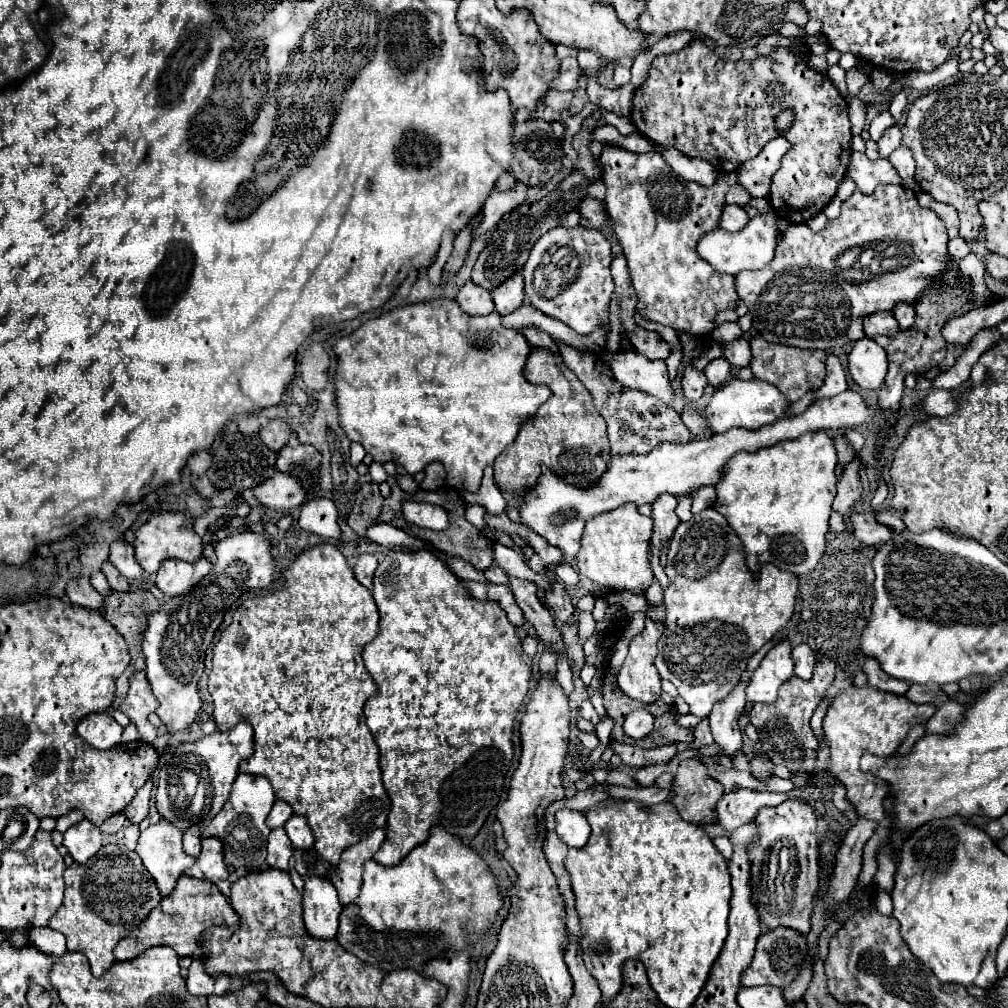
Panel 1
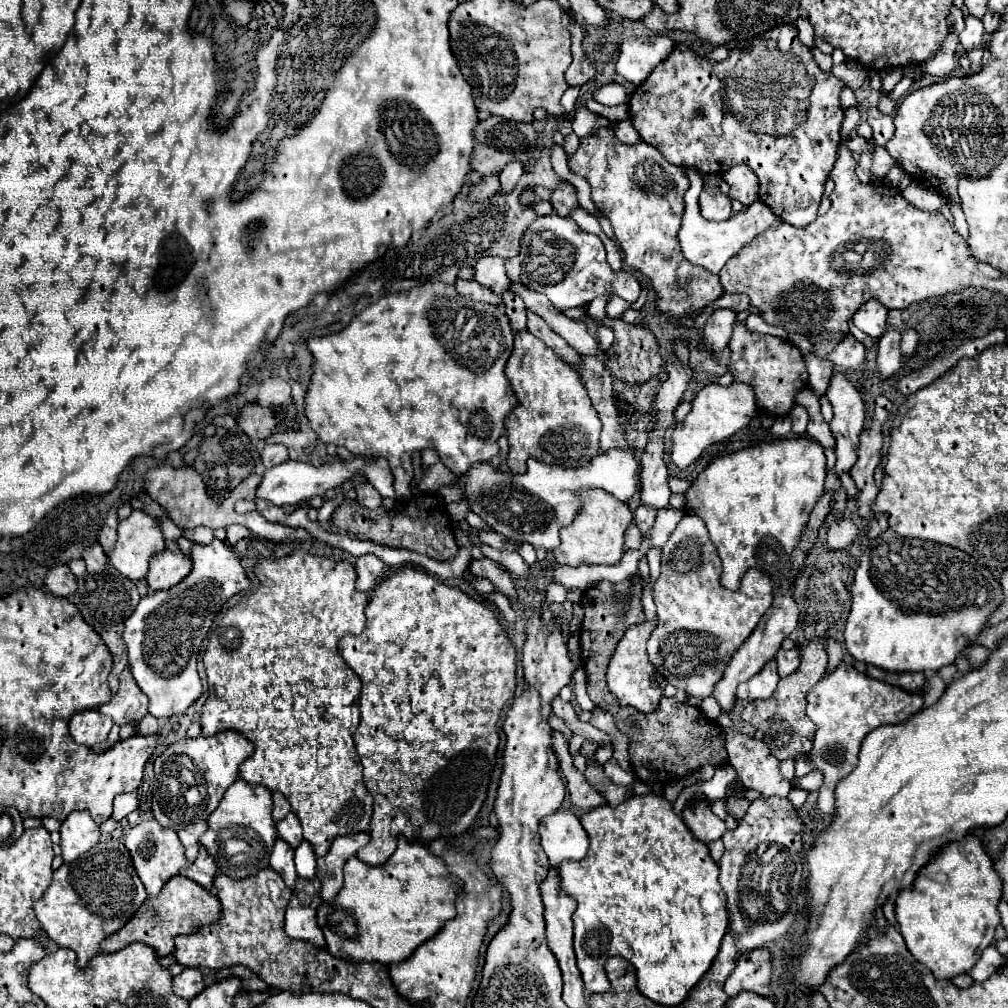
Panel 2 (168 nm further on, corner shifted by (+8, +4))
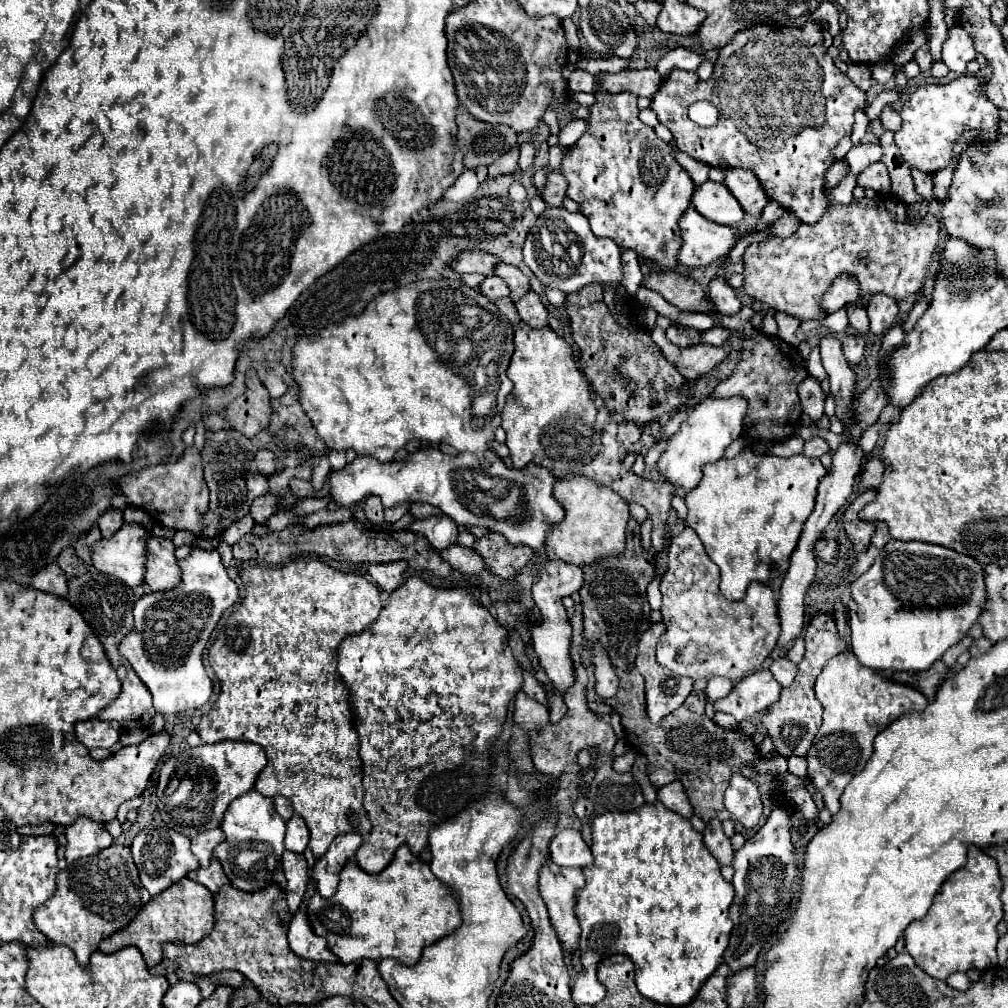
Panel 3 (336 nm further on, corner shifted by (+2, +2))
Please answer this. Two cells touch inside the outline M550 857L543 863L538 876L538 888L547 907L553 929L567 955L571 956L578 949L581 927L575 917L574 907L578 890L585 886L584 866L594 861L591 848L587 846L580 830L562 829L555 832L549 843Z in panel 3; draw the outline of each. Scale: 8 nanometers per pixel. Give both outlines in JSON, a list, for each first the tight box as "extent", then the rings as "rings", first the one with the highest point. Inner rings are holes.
[{"extent":[549,829,594,869],"rings":[[[577,829],[555,832],[549,843],[549,852],[553,863],[562,867],[582,869],[594,861],[591,848],[584,842],[581,831]]]},{"extent":[538,857,585,956],"rings":[[[549,857],[543,863],[541,870],[539,870],[538,888],[540,890],[540,896],[543,897],[558,940],[562,944],[565,953],[569,956],[573,955],[579,946],[581,927],[579,926],[578,918],[575,917],[574,907],[578,890],[582,889],[583,886],[585,886],[585,875],[583,875],[581,868],[558,866]]]}]

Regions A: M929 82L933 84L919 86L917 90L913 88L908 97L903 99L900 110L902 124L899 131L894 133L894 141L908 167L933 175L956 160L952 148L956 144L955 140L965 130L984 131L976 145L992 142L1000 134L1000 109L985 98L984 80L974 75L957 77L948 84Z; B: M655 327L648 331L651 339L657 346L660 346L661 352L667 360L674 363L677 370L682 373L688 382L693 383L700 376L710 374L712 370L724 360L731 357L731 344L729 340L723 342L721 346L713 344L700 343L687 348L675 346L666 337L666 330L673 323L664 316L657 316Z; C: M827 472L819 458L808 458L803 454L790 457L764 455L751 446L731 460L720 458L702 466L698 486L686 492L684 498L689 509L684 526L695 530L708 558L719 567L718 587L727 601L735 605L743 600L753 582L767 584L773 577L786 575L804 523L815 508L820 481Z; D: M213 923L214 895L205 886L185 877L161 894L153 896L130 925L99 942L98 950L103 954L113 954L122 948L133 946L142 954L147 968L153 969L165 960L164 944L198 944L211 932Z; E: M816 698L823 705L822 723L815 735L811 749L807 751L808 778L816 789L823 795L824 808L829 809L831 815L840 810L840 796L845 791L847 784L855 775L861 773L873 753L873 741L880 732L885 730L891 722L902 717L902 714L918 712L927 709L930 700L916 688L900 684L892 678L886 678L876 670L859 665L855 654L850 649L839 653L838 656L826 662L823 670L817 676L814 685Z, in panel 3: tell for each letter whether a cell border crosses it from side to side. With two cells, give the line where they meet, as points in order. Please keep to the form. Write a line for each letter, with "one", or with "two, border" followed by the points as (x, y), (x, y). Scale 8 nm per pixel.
A: one
B: one
C: one
D: one
E: one

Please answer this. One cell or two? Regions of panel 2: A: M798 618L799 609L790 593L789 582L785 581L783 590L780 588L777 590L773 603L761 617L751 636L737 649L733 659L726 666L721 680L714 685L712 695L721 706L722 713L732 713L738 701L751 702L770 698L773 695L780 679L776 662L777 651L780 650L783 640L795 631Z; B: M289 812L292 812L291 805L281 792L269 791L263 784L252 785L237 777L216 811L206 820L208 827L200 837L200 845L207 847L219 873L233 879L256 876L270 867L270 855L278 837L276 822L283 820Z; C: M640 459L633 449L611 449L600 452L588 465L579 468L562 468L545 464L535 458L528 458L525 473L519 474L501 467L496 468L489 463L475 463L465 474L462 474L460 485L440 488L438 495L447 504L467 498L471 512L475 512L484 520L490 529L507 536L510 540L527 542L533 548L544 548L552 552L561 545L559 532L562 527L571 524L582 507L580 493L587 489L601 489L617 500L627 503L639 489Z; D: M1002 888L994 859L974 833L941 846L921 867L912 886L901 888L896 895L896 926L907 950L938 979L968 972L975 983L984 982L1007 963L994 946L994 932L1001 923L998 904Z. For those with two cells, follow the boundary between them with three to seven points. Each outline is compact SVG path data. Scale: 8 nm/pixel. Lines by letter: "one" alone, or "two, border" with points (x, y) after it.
A: two, border (775, 657), (771, 658), (758, 671), (736, 687), (736, 697), (738, 700)
B: two, border (272, 791), (271, 816), (275, 823)
C: one
D: two, border (993, 943), (990, 943), (981, 952), (968, 972)

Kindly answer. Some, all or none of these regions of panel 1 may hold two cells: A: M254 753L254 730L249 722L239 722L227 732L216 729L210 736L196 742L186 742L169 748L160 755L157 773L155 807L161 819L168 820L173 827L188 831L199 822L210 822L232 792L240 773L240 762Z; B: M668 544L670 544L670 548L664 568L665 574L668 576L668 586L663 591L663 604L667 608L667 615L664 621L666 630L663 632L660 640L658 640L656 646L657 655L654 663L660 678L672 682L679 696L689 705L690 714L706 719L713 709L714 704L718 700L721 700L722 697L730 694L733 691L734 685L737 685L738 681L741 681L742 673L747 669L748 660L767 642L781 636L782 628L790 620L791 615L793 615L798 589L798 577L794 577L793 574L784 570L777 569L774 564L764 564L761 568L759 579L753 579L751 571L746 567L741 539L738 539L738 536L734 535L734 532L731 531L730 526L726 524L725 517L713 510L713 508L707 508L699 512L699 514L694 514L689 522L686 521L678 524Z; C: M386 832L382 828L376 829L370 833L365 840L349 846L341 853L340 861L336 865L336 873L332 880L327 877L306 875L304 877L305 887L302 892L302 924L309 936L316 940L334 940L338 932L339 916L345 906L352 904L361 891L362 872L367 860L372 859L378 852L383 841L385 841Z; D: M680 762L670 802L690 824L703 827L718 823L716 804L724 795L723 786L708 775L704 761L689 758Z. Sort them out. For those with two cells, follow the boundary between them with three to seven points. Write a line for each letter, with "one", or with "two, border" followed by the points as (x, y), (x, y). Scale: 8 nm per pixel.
A: one
B: one
C: two, border (331, 880), (332, 885), (336, 889), (338, 902), (343, 907)
D: one

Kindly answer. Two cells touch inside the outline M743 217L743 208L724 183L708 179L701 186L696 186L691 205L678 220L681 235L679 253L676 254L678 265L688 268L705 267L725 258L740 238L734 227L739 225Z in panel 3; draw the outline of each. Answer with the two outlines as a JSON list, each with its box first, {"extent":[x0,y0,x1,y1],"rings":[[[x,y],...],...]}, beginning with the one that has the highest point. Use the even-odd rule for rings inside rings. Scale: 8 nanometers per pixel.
[{"extent":[691,179,744,227],"rings":[[[709,179],[695,187],[691,205],[701,216],[716,224],[736,227],[744,217],[743,208],[727,186]]]},{"extent":[676,205,740,267],"rings":[[[693,205],[683,212],[678,225],[681,240],[676,258],[683,267],[705,267],[725,258],[740,238],[734,227],[707,220]]]}]

